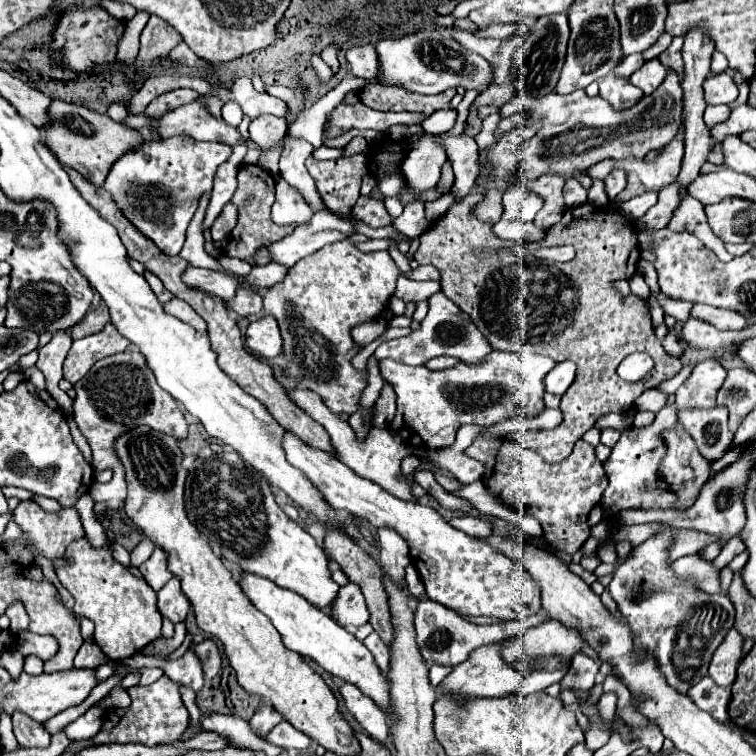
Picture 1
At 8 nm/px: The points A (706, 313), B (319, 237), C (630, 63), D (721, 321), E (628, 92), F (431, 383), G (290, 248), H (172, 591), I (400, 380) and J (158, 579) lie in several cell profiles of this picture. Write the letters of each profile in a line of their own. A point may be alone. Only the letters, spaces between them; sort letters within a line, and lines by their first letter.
A D
B G
C
E
F I
H
J

